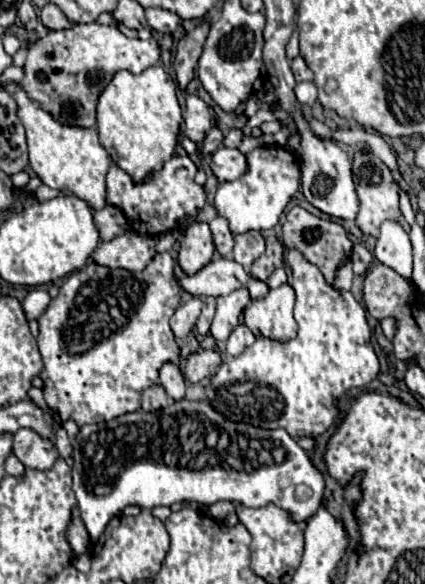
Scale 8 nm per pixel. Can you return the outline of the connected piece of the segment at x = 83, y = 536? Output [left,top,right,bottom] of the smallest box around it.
[67,514,89,554]

